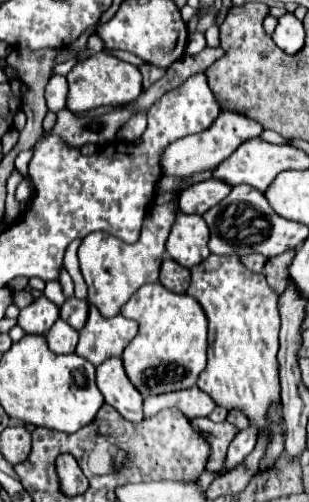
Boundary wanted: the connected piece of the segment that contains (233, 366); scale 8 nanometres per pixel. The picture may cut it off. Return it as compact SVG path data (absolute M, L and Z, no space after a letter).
M209 255L203 263L191 269L187 295L195 297L209 319L209 351L207 367L197 379L197 387L205 391L219 407L237 409L257 433L267 433L265 455L259 463L261 471L275 471L283 453L285 431L281 423L269 421L269 407L281 401L279 395L279 309L275 291L267 285L261 273L251 273L239 257Z

